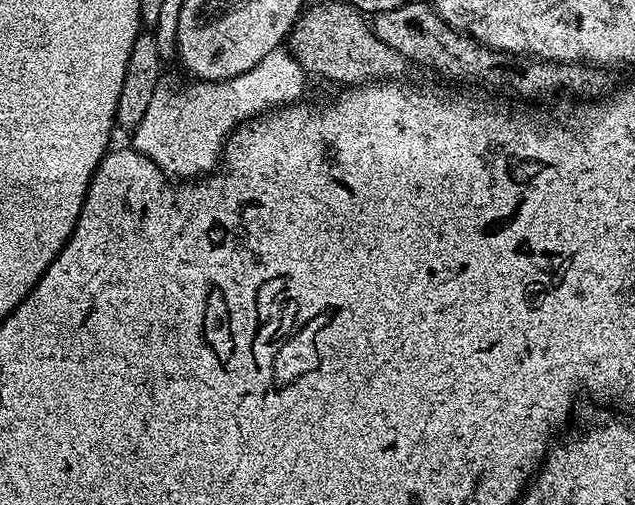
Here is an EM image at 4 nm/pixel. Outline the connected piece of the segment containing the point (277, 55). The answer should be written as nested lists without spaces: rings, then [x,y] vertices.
[[[278,48],[267,52],[255,68],[243,72],[234,78],[228,78],[222,82],[190,81],[190,86],[182,90],[165,90],[159,88],[155,92],[155,100],[147,107],[147,113],[143,120],[131,131],[132,149],[137,150],[143,156],[147,156],[173,180],[192,180],[206,174],[213,173],[223,158],[223,147],[226,138],[237,129],[238,126],[257,118],[266,110],[276,110],[278,106],[287,106],[298,101],[297,98],[305,90],[307,75],[305,69],[299,64],[299,60],[293,58],[288,49]]]

